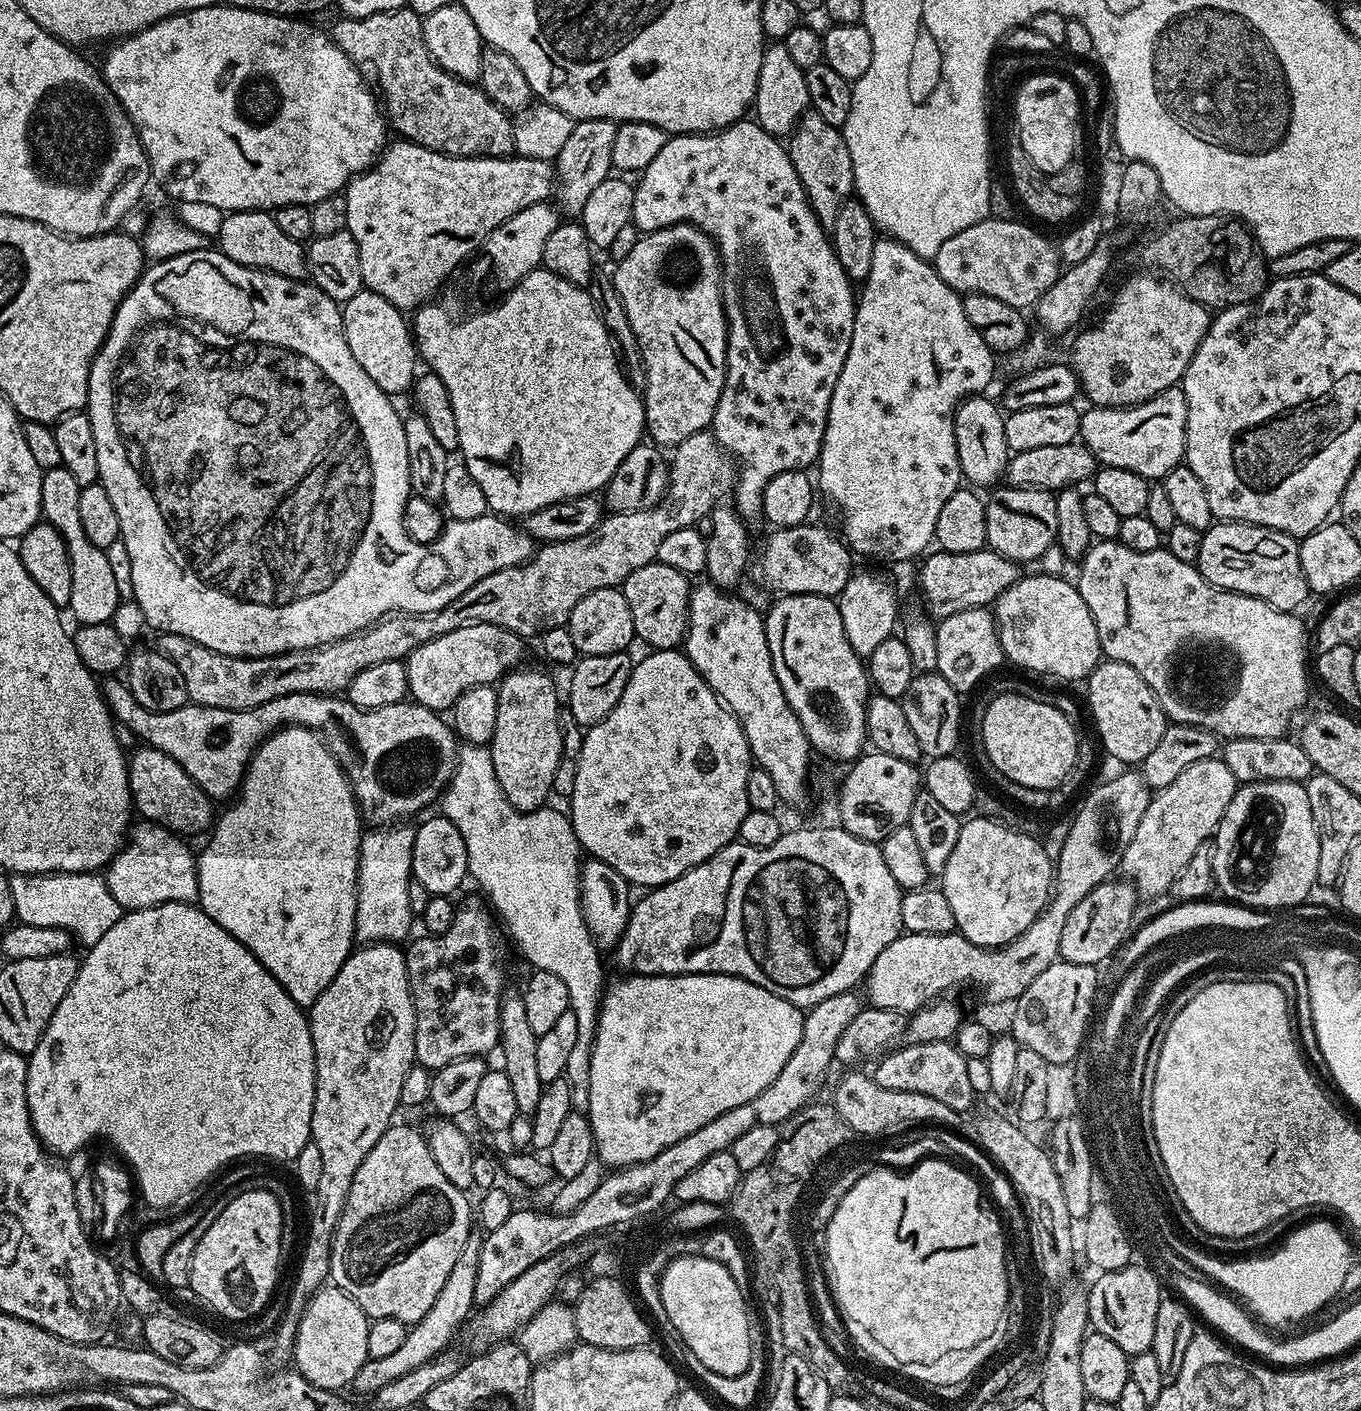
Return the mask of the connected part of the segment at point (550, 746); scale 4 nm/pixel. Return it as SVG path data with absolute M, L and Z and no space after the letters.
M521 666L508 673L503 680L499 681L496 688L497 694L497 721L494 727L493 738L490 743L490 751L492 761L494 762L494 774L498 778L498 782L502 786L502 794L506 794L506 798L510 802L510 806L514 806L517 812L535 812L536 809L545 807L549 803L548 796L553 795L552 783L554 782L554 774L558 770L558 762L564 757L564 733L565 729L560 728L560 708L562 712L562 700L556 697L556 684L544 672L539 672L536 668L527 668Z

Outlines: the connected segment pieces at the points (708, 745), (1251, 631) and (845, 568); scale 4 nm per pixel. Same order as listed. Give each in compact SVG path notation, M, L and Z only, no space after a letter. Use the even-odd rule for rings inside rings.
M661 648L647 653L641 660L635 661L630 682L626 682L626 690L622 690L622 698L618 698L618 706L610 710L610 714L602 722L593 724L584 732L584 741L580 756L576 760L576 773L574 774L574 790L570 797L572 812L570 819L572 829L578 838L581 849L591 859L606 862L618 874L622 874L629 885L648 884L644 886L659 886L686 874L694 866L709 860L718 850L722 850L727 844L733 843L740 835L742 818L750 811L748 795L746 794L746 782L754 767L752 752L748 749L746 734L742 726L736 720L736 715L724 707L724 704L714 690L698 674L698 670L684 655L683 651L675 648Z
M1101 540L1093 543L1089 548L1088 553L1084 555L1084 559L1079 561L1078 568L1080 568L1080 577L1075 577L1074 583L1079 588L1082 594L1082 602L1086 602L1086 606L1090 606L1090 614L1094 618L1094 626L1098 630L1098 642L1100 643L1100 651L1109 660L1117 660L1122 662L1126 666L1130 666L1134 670L1138 670L1138 674L1146 682L1146 686L1150 686L1150 690L1154 690L1154 694L1158 698L1158 702L1162 706L1165 717L1171 723L1185 724L1186 726L1198 726L1199 728L1205 728L1213 732L1216 737L1223 738L1224 740L1233 740L1234 738L1278 738L1279 736L1288 736L1290 730L1288 727L1292 724L1292 715L1303 706L1308 700L1308 676L1310 680L1310 668L1304 665L1304 624L1299 620L1299 615L1283 612L1278 610L1274 606L1270 606L1266 602L1262 602L1258 598L1253 596L1243 596L1237 592L1222 592L1219 588L1215 588L1213 584L1209 584L1205 580L1203 574L1201 574L1199 567L1196 564L1187 564L1182 562L1178 558L1174 558L1174 554L1168 552L1167 547L1161 546L1150 550L1149 552L1139 552L1138 550L1130 550L1126 546L1122 546L1119 540Z
M805 522L793 528L777 528L773 536L764 544L760 557L755 557L756 576L775 594L797 596L814 594L815 596L839 597L853 571L854 556L846 547L843 539L831 536L822 528L815 528L812 522Z

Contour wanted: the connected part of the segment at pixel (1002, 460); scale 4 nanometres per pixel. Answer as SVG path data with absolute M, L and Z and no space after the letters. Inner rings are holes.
M984 394L969 396L956 407L954 416L954 438L960 463L960 475L969 485L980 490L984 490L987 484L996 486L1001 483L1002 477L1007 473L1010 459L1010 449L1004 429L1005 413L997 401L996 405L986 397L987 395Z

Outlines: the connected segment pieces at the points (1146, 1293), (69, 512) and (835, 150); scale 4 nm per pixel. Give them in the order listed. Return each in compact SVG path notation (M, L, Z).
M1129 1262L1125 1268L1119 1268L1113 1272L1099 1273L1088 1293L1088 1323L1098 1334L1106 1334L1106 1338L1112 1339L1117 1346L1128 1353L1129 1357L1137 1356L1149 1351L1154 1342L1154 1318L1158 1314L1158 1302L1162 1299L1160 1292L1160 1280L1148 1268L1143 1268L1143 1263Z
M50 468L42 478L42 506L40 511L43 519L55 526L66 542L67 558L70 560L70 602L69 613L72 612L75 623L79 625L94 625L111 623L122 597L115 585L114 573L111 571L109 556L105 549L95 547L90 538L82 530L81 519L78 518L78 494L81 486L74 482L70 470L65 468Z
M809 110L796 123L796 129L786 147L794 162L794 170L798 170L798 178L814 214L821 224L831 226L838 210L853 195L856 186L854 162L850 162L850 150L844 141L843 131L830 126L830 122L824 121L816 112Z

